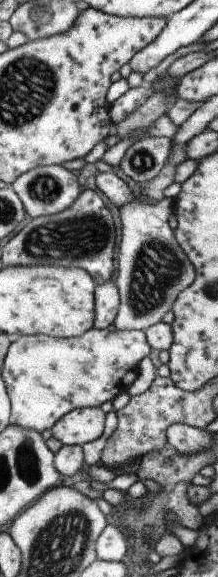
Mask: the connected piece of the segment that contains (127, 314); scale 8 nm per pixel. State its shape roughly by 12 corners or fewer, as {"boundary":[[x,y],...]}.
{"boundary":[[174,199],[119,207],[118,331],[160,322],[195,269]]}

